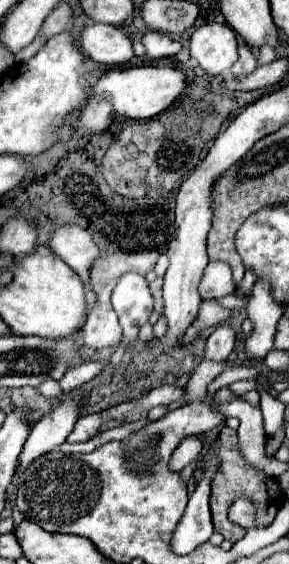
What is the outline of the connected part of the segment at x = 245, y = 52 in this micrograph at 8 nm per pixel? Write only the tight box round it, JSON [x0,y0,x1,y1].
[230,46,258,76]

